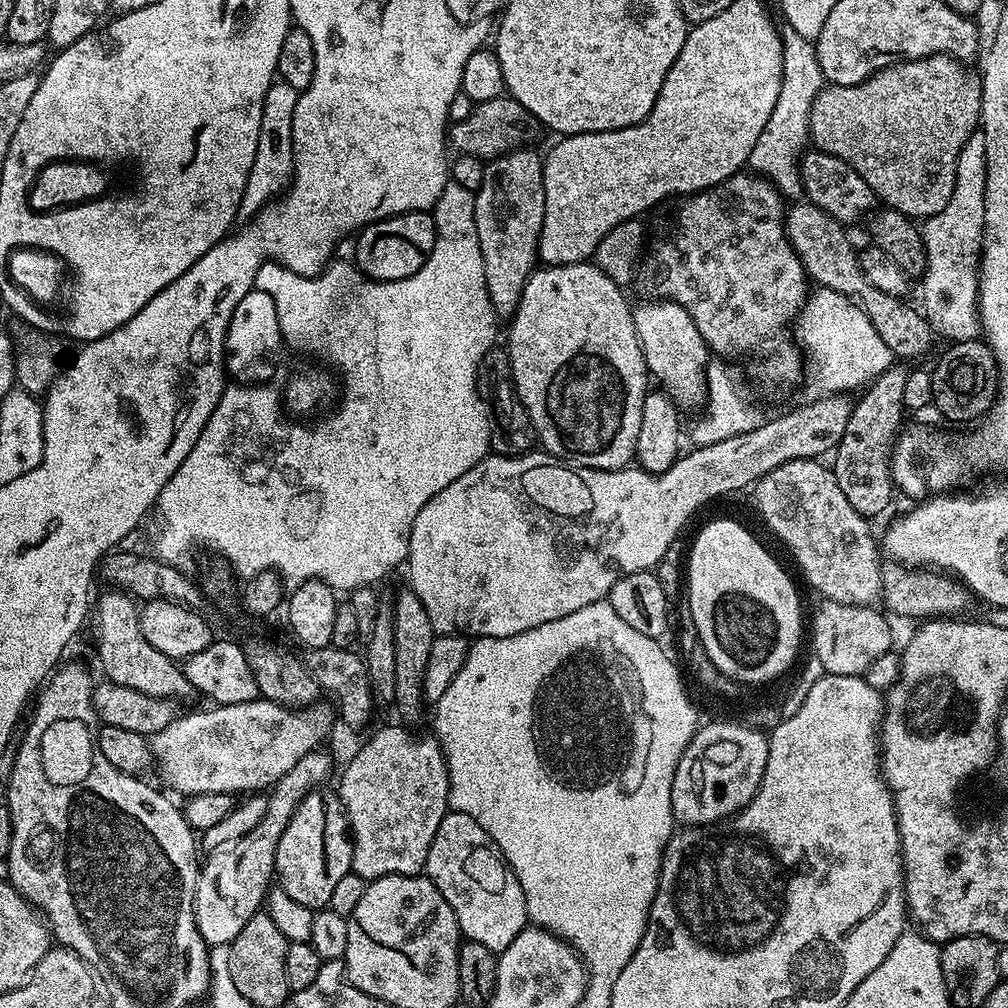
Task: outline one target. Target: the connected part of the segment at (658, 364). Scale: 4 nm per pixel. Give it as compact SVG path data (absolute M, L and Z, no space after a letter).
M663 298L649 301L649 304L637 303L632 309L632 317L651 379L660 383L657 385L667 392L677 408L701 407L708 398L706 369L710 363L709 346L702 334L698 334L698 326L685 308Z

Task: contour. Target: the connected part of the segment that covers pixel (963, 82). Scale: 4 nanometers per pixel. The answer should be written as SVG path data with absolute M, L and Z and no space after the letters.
M927 56L917 60L902 60L898 64L891 64L889 68L884 68L881 72L875 72L873 76L867 76L861 84L854 86L838 86L837 84L828 84L824 86L812 104L808 120L808 136L811 143L819 151L828 152L832 156L842 158L851 166L859 176L864 179L866 186L875 194L877 201L883 202L887 207L898 210L903 216L913 218L927 218L938 214L946 202L950 202L950 194L954 194L956 167L959 162L959 152L963 144L970 138L972 132L977 131L980 122L980 86L981 77L971 72L967 63L958 61L952 56Z

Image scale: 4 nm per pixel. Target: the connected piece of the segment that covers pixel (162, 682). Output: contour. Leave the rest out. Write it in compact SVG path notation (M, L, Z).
M112 590L116 592L104 592L100 601L94 604L94 620L96 616L96 652L100 655L100 664L104 667L103 675L114 681L118 686L130 686L130 690L142 690L142 694L154 694L155 696L167 696L169 698L181 698L180 696L193 695L194 689L184 677L184 669L171 656L162 654L162 650L154 650L150 642L142 634L140 625L140 608L137 601L127 591Z

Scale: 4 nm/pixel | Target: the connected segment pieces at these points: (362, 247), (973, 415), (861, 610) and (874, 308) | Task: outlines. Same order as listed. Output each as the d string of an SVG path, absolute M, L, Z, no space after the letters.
M431 211L405 212L403 216L387 216L384 220L375 220L355 240L354 263L367 279L377 282L401 280L417 272L430 250L434 250L436 227Z
M983 339L957 340L947 345L949 348L940 356L936 365L931 365L934 382L935 411L940 411L948 420L964 424L967 420L979 421L988 415L996 402L996 393L1000 382L1000 369L987 343Z
M824 600L812 616L812 648L814 659L829 676L864 676L875 660L880 660L892 644L889 617L883 611L862 604L839 604Z
M807 200L793 203L785 213L785 232L792 248L803 262L809 279L819 287L834 290L849 299L855 300L871 320L875 332L886 346L890 347L893 357L918 358L930 348L934 333L923 313L908 306L901 297L888 295L871 286L861 272L857 249L854 250L846 232L847 229L832 215L826 214Z

